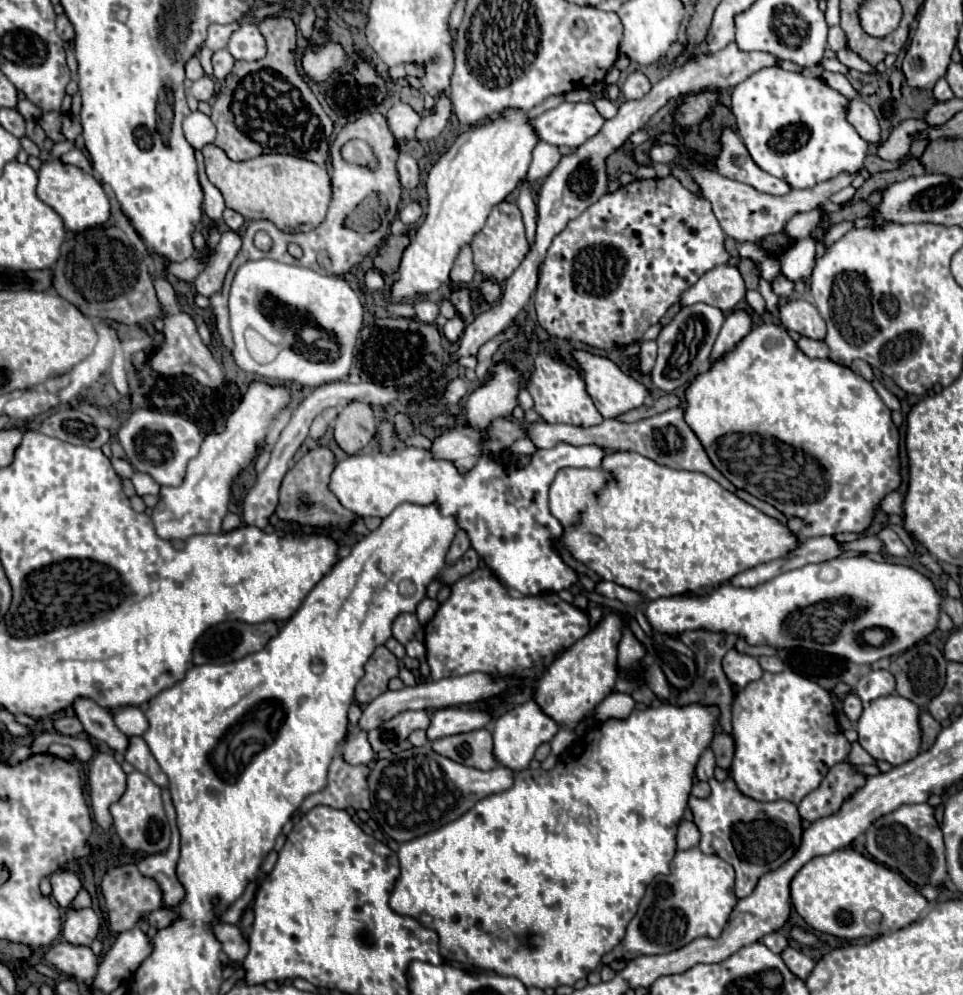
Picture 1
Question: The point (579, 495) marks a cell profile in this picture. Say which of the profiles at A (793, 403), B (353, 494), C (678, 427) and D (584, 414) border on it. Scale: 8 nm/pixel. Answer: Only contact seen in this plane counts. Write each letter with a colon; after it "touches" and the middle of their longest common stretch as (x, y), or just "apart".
A: touches (801, 525)
B: touches (553, 480)
C: touches (674, 468)
D: apart

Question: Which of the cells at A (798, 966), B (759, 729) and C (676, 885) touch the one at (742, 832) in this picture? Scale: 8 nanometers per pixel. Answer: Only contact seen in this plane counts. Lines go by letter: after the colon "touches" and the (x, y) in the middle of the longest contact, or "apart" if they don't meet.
A: apart
B: touches (752, 796)
C: touches (727, 862)

